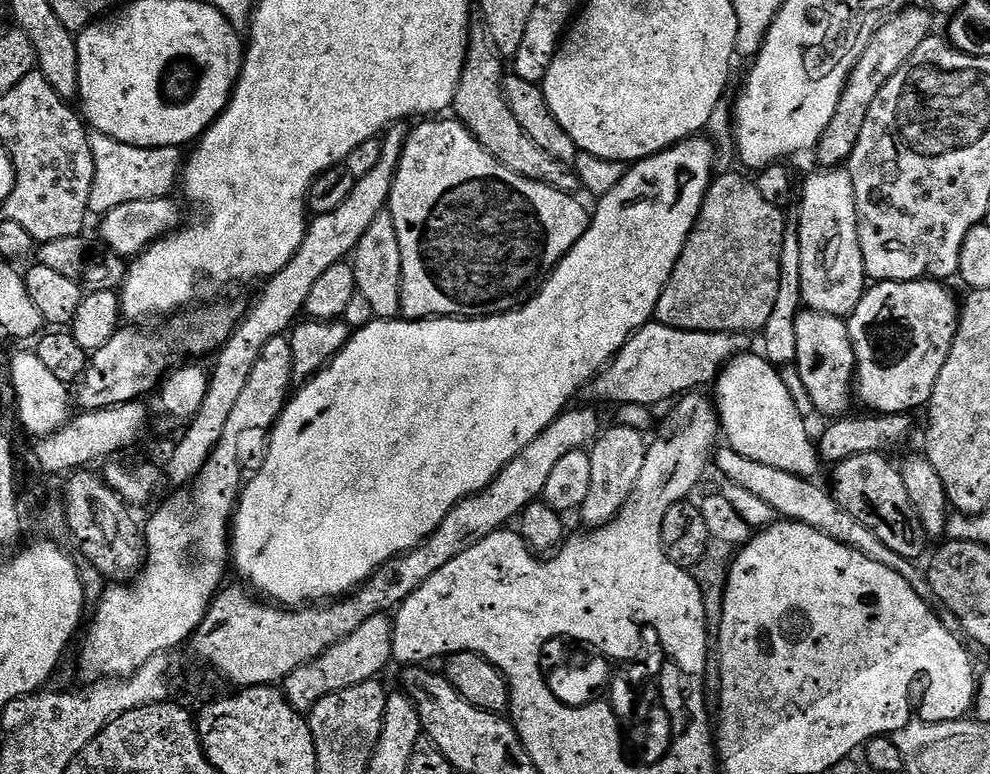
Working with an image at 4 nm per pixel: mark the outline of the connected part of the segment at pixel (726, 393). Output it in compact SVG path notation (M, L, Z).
M748 355L732 357L714 381L714 403L727 447L764 466L802 477L818 477L822 461L817 445L813 437L808 437L806 417L798 414L798 406L794 406L794 398L790 398L790 390L780 377L780 368L763 355Z

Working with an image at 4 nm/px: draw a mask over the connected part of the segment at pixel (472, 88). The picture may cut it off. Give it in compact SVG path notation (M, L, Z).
M484 26L473 27L468 38L468 56L464 59L462 78L456 91L455 119L465 124L479 144L498 162L514 170L514 174L522 174L563 192L575 193L581 187L576 172L554 158L554 154L546 154L546 150L542 150L542 146L538 146L538 142L534 142L534 138L526 134L514 110L510 110L508 99L504 97L506 69L503 63L505 61L496 48L491 31Z

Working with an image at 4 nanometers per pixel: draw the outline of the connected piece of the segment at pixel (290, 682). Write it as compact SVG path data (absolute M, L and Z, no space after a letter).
M388 614L369 618L362 626L358 626L358 630L354 630L354 634L350 634L350 638L330 646L330 650L326 650L318 658L298 666L298 670L287 676L282 685L288 701L300 713L307 714L312 711L313 706L322 702L322 698L326 698L326 694L338 694L338 690L377 679L379 672L387 664L393 663L392 622L393 617Z

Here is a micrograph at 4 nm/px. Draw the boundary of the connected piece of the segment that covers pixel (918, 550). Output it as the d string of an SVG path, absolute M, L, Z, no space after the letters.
M871 452L844 459L833 469L832 493L850 516L882 538L894 554L902 554L902 558L916 562L930 541L922 530L922 522L918 522L918 510L914 510L914 502L910 502L910 493L906 491L906 482L902 482L899 467L886 457L879 452Z

